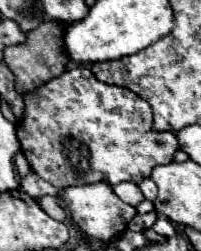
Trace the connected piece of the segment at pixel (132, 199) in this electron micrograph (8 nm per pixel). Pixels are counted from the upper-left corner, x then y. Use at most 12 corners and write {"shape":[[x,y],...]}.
{"shape":[[117,184],[115,194],[123,202],[137,206],[145,200],[139,186]]}

